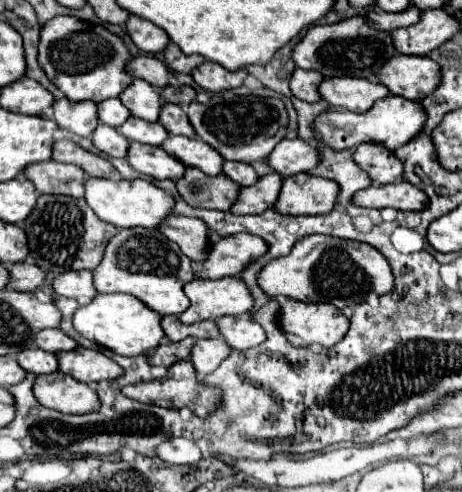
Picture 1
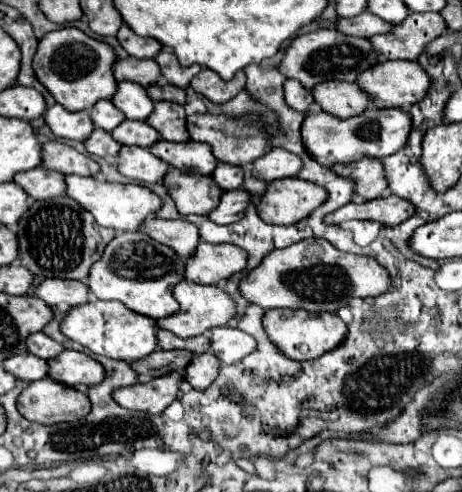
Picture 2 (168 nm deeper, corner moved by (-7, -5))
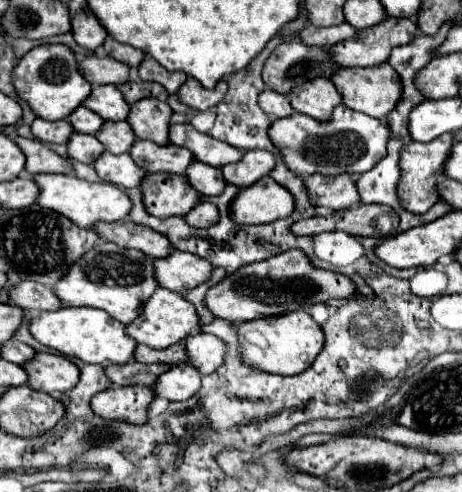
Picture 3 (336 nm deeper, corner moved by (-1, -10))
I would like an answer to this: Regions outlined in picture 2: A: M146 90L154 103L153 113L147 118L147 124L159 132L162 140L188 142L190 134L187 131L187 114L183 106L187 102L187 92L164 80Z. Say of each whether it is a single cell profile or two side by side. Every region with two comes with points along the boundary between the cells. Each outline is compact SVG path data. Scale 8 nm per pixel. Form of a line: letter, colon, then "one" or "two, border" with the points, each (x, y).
A: two, border (153, 102), (169, 100), (182, 105)

